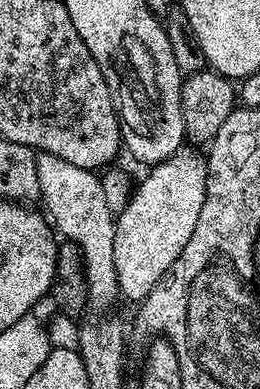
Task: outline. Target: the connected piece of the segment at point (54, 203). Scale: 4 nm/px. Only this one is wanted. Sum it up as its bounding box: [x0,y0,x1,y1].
[35,152,115,278]

